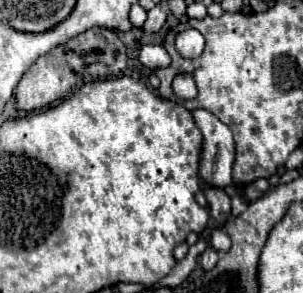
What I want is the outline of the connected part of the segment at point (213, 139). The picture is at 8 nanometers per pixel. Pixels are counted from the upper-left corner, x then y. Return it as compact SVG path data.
M194 110L192 116L204 136L202 160L200 160L202 182L212 188L232 186L234 138L230 128L208 110Z

